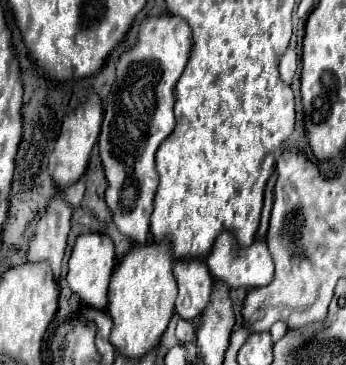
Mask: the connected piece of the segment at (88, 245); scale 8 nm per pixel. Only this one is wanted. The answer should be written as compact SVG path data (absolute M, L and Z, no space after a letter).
M82 234L76 238L74 250L68 260L68 276L66 282L74 294L78 294L90 308L104 310L108 304L106 292L108 292L108 280L112 274L112 268L116 264L114 258L114 244L106 234Z

